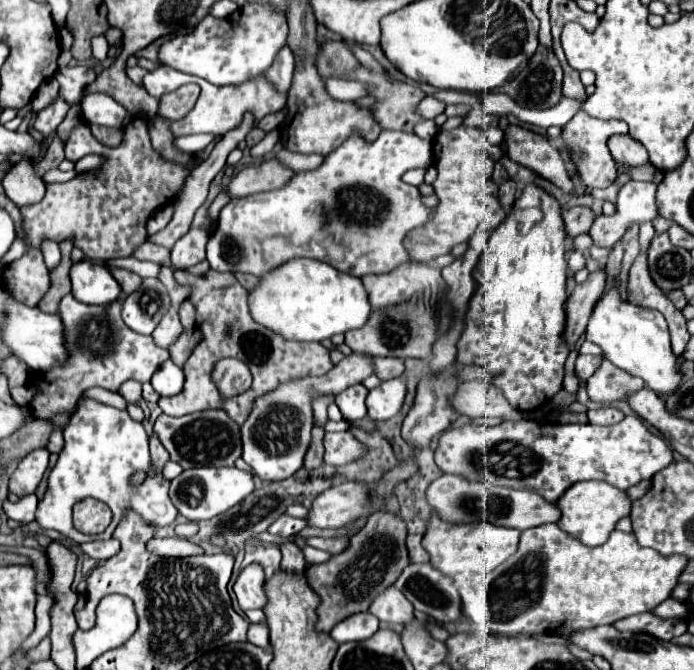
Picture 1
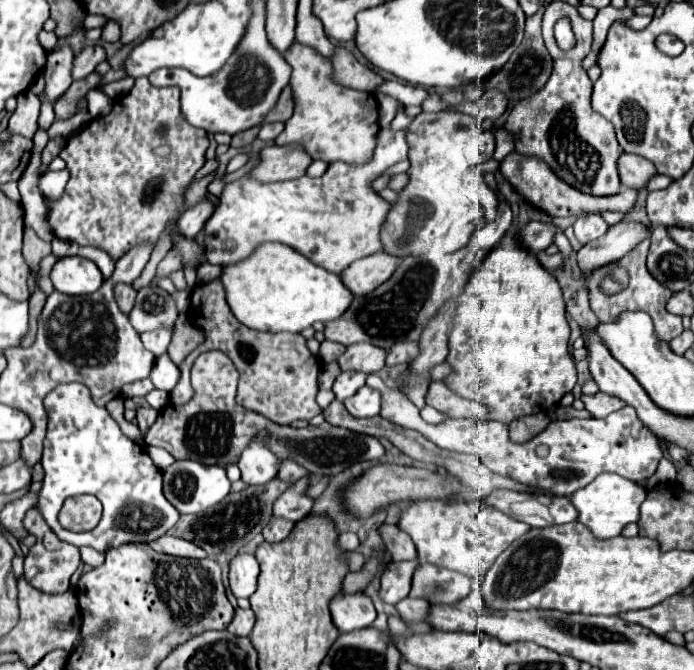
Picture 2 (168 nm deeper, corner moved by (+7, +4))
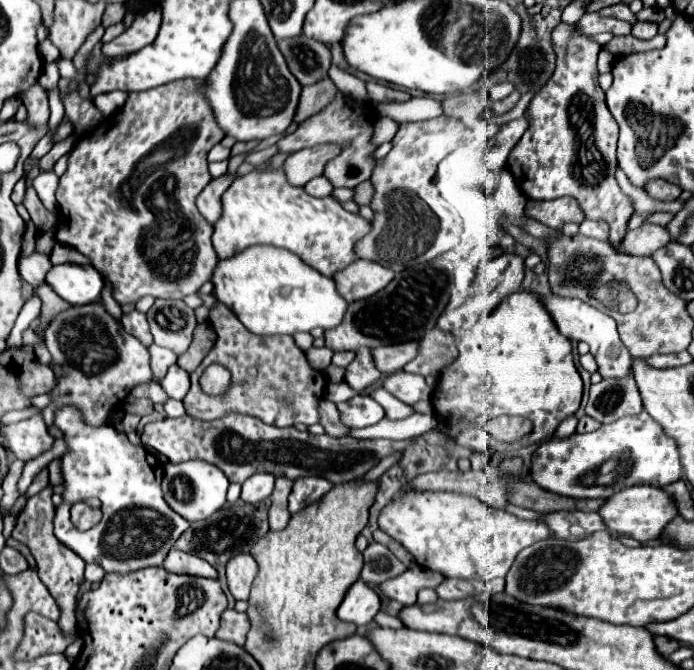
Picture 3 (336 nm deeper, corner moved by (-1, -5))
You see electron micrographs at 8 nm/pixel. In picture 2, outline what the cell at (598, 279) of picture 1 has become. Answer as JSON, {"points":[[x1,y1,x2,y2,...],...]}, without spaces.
{"points":[[618,222,610,226,604,238,590,242,578,250,578,268,584,276,590,272,620,260,626,252,630,252,638,242,648,236,646,226,638,222]]}

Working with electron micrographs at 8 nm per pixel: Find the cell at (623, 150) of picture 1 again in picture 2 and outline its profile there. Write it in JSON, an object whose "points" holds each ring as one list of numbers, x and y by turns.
{"points":[[622,152,618,158,618,174,620,174,622,186,644,188,648,178,656,174,656,168,652,166,652,162,648,162,638,154]]}

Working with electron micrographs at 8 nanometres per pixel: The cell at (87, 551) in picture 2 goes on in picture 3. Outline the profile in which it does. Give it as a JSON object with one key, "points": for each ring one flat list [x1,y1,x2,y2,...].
{"points":[[96,563,86,565,86,573,84,573,84,577,86,577,86,581,90,581,90,583,100,583,102,577,104,577,104,569,102,569,100,565,96,565]]}

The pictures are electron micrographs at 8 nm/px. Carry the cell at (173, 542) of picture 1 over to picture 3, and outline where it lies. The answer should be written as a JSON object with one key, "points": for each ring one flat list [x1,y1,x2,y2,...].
{"points":[[170,549,168,557,164,559,164,569,170,573,180,573,180,575,216,579,216,569,210,563,204,563,204,559,200,559,196,555,188,555,178,549]]}

